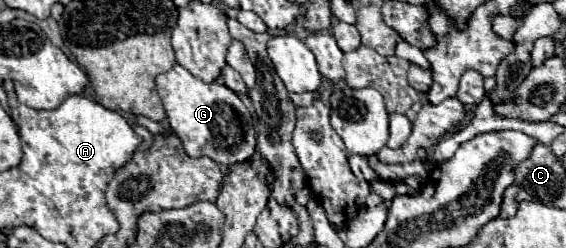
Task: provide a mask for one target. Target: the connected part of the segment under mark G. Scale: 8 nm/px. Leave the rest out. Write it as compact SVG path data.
M173 65L171 71L161 73L155 83L169 127L181 139L189 157L209 157L217 165L231 167L247 161L255 153L253 119L243 101L229 87L219 83L203 83L181 65Z

